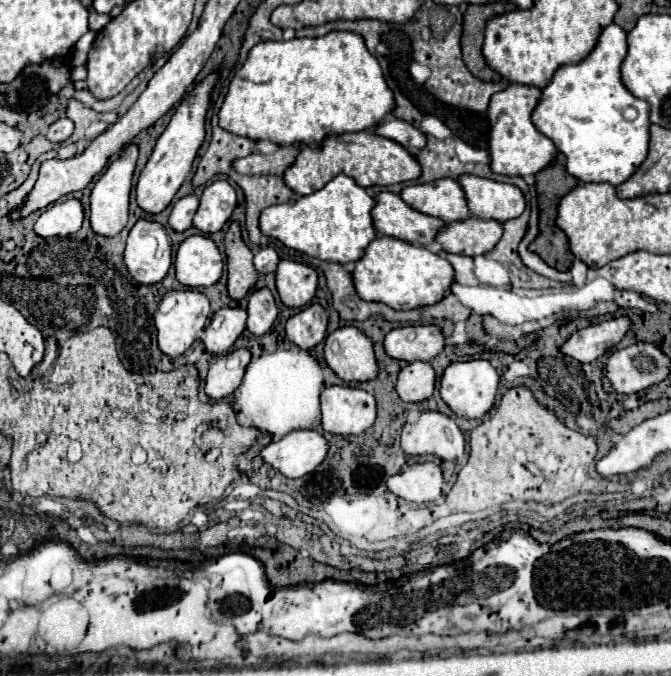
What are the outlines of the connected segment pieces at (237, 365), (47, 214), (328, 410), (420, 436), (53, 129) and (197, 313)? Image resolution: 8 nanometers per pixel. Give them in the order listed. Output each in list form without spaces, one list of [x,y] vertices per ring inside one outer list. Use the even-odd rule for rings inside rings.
[[[234,349],[214,359],[206,377],[206,387],[204,387],[206,395],[212,399],[222,399],[234,393],[242,383],[248,363],[250,363],[248,349]]]
[[[78,199],[56,201],[40,213],[34,231],[40,237],[68,237],[80,229],[82,221],[84,209]]]
[[[334,385],[322,391],[322,429],[332,435],[360,435],[376,421],[374,397],[358,387]]]
[[[422,411],[414,423],[404,425],[402,451],[456,461],[464,453],[464,435],[452,417],[440,411]]]
[[[60,117],[60,119],[56,119],[56,121],[50,125],[46,137],[48,137],[50,141],[54,141],[54,143],[62,143],[62,141],[66,141],[66,139],[72,135],[72,131],[74,131],[74,123],[72,123],[68,117]]]
[[[196,289],[168,291],[162,297],[158,311],[154,313],[154,323],[158,329],[158,347],[170,357],[182,355],[184,351],[190,349],[190,345],[196,341],[198,333],[204,329],[208,315],[210,315],[210,301],[204,293],[200,293]]]

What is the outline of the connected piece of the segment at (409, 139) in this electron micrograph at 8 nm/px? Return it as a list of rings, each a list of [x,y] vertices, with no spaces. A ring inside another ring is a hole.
[[[386,117],[380,125],[376,125],[374,131],[382,137],[400,143],[410,155],[416,155],[416,151],[420,151],[420,147],[424,147],[426,143],[426,135],[418,127],[396,117]]]

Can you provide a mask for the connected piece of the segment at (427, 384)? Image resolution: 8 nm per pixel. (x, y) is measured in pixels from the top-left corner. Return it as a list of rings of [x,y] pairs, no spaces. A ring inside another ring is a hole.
[[[414,361],[406,365],[398,375],[396,391],[402,401],[426,401],[434,391],[434,369],[426,361]]]

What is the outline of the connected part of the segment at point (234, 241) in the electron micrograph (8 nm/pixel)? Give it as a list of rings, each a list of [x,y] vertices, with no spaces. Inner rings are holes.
[[[232,223],[226,233],[226,257],[228,257],[228,295],[240,301],[258,281],[254,269],[254,255],[240,237],[240,225]]]

